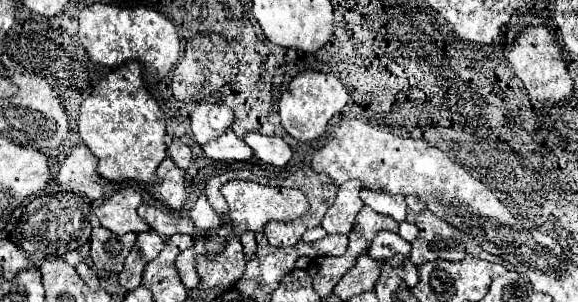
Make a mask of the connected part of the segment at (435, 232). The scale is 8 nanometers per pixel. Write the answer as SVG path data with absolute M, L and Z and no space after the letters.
M421 211L415 225L419 227L419 235L411 241L409 261L413 265L421 265L435 259L461 261L467 255L485 261L497 261L495 255L483 251L473 237L451 227L443 219L437 219L431 211Z

